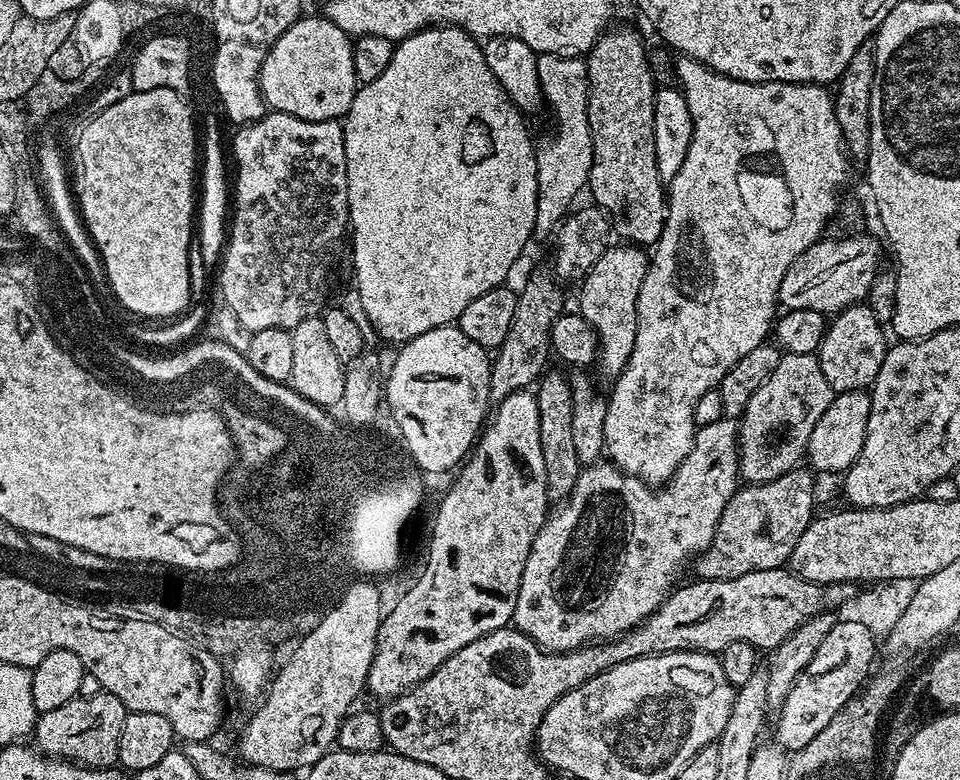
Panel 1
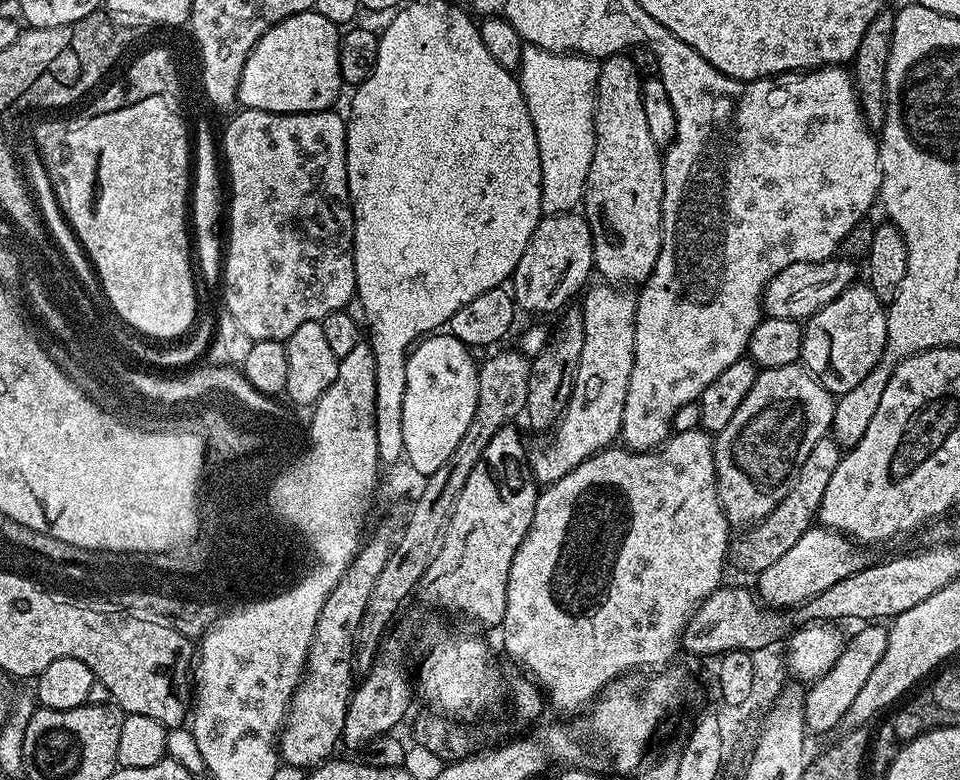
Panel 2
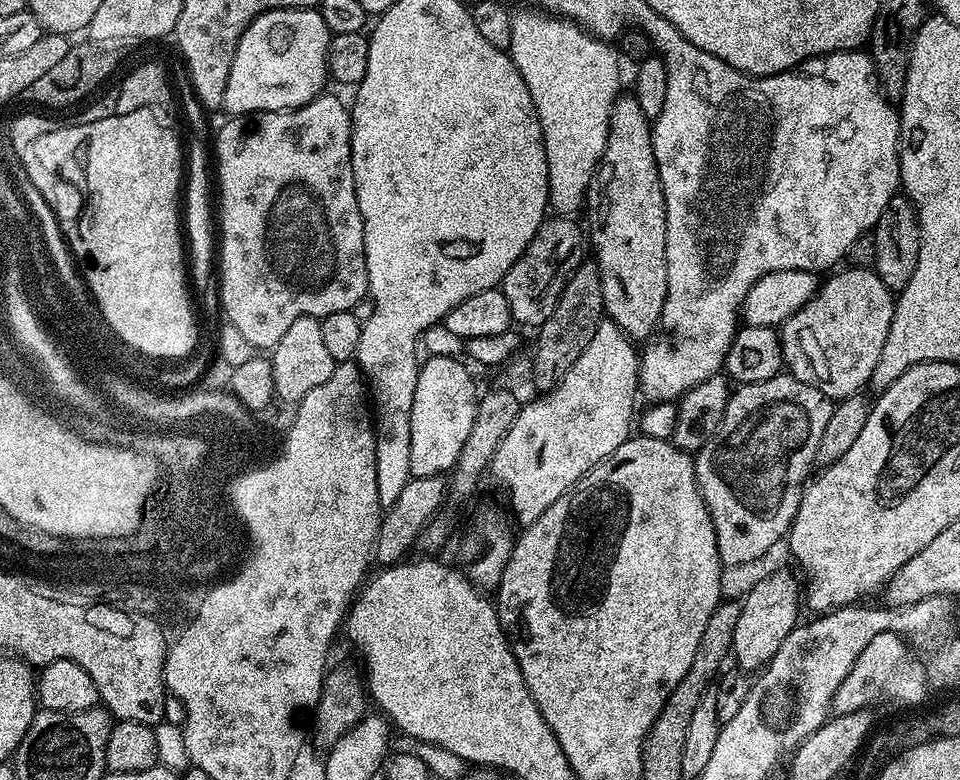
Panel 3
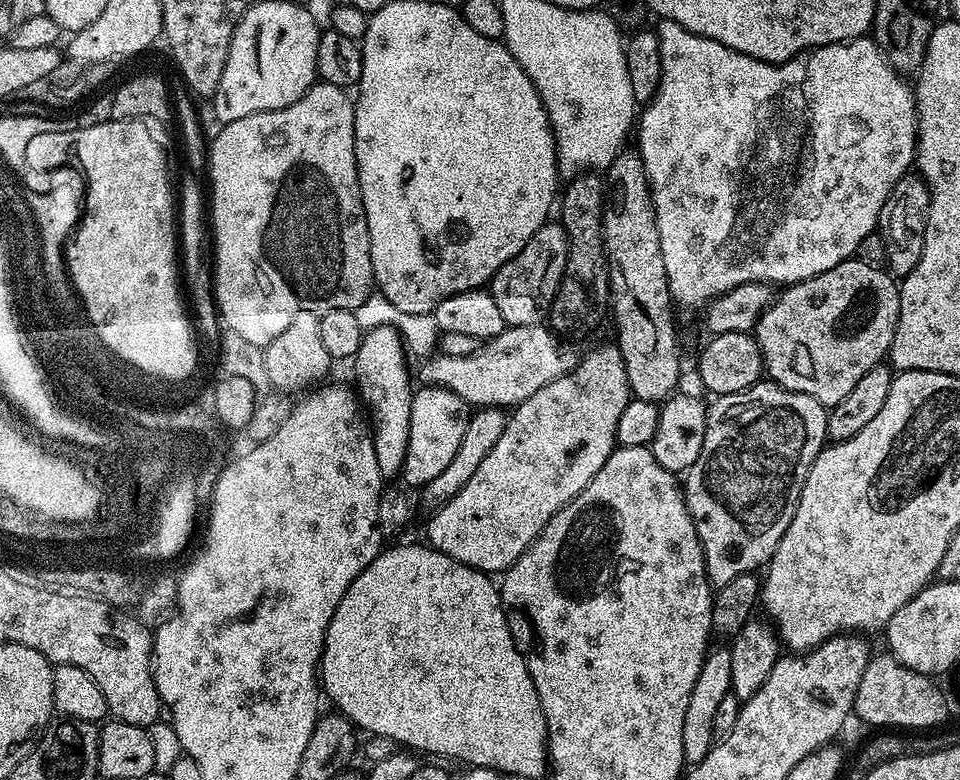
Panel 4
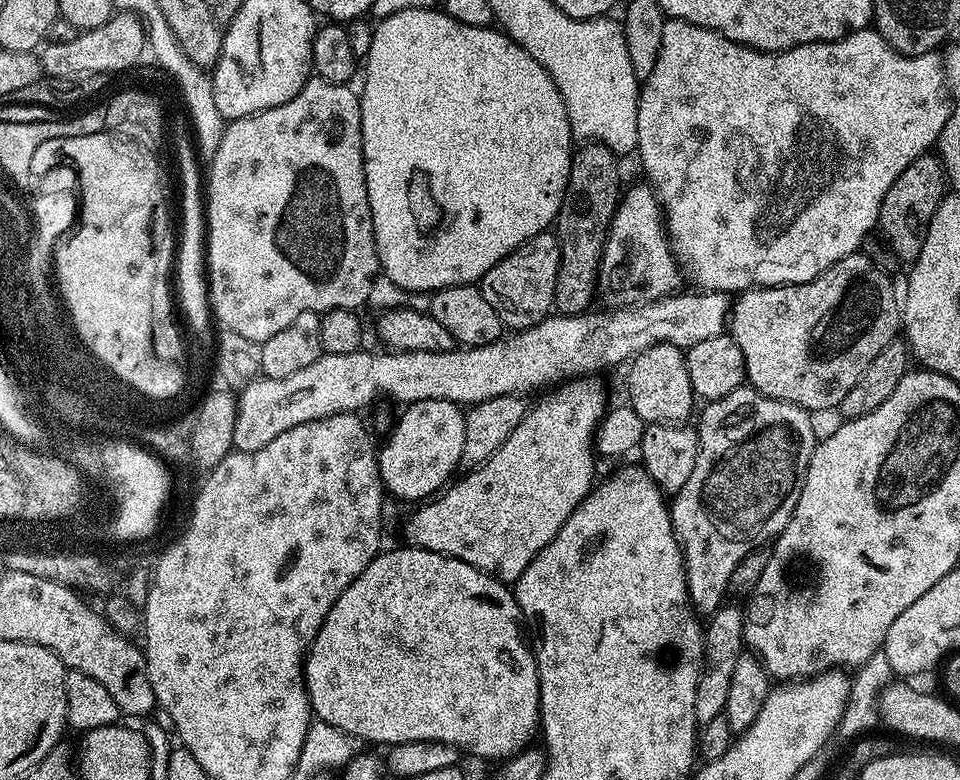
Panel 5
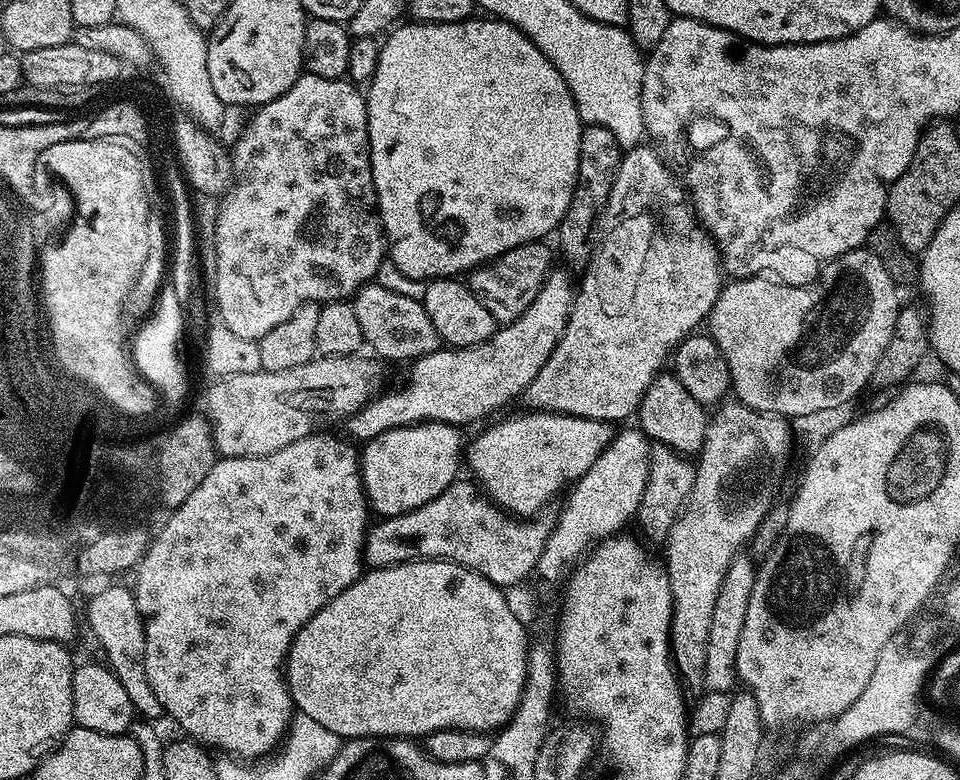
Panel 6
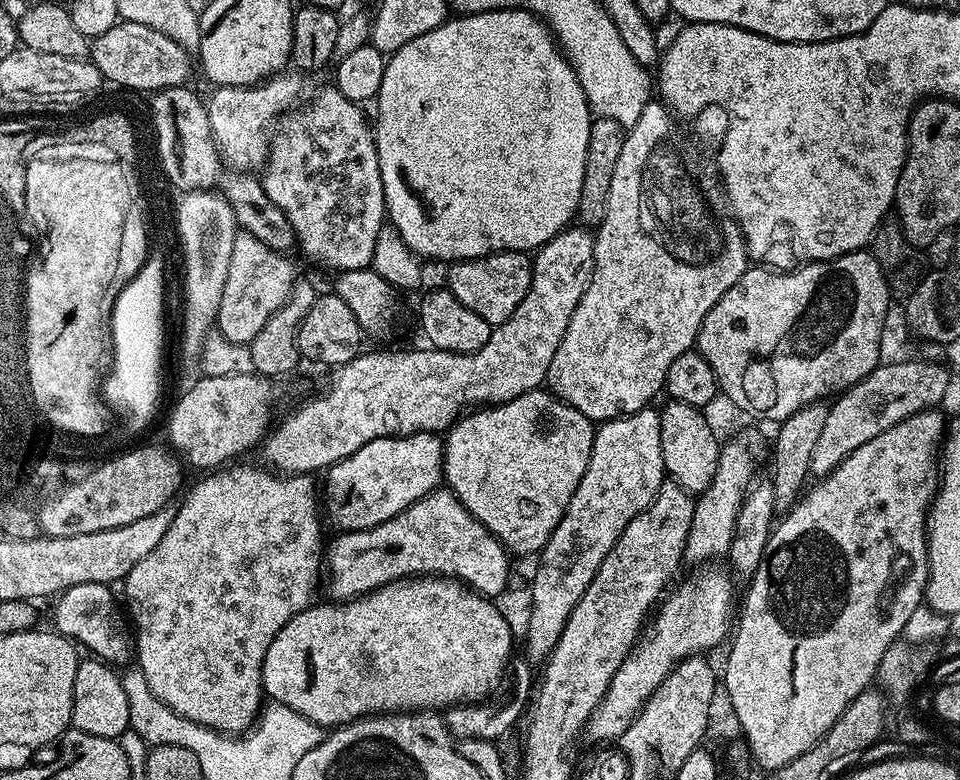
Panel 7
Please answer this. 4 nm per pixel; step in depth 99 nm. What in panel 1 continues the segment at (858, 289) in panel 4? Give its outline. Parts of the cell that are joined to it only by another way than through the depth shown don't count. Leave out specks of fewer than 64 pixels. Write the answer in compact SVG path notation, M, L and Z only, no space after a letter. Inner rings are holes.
M864 302L851 304L831 317L818 349L818 359L822 374L826 374L826 382L830 382L833 393L871 389L886 351L884 332L880 328L883 328L882 322L874 318L874 314Z

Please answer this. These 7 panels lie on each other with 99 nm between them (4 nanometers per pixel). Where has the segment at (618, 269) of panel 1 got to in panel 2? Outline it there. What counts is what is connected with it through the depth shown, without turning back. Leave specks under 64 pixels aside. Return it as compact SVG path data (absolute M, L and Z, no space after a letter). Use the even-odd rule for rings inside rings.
M620 286L589 287L583 293L584 304L580 308L584 323L582 354L578 362L578 374L572 387L566 410L551 433L552 444L545 448L532 448L528 453L528 464L536 477L537 485L547 486L558 482L574 466L578 466L595 452L602 452L619 437L622 426L622 410L626 410L626 390L630 390L630 370L634 370L634 346L636 345L636 296Z

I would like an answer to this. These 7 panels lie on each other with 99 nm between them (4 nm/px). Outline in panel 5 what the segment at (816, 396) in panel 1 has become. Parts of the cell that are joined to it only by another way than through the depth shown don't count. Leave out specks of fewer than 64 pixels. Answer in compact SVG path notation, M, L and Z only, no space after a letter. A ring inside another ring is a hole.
M751 386L735 388L721 400L705 403L703 407L698 423L698 462L694 462L694 471L686 486L671 497L670 511L672 528L684 553L688 599L697 613L711 614L725 603L724 591L729 591L734 566L738 566L746 554L775 541L790 522L794 506L798 506L798 494L802 494L818 435L812 429L813 417L807 408L764 396Z

